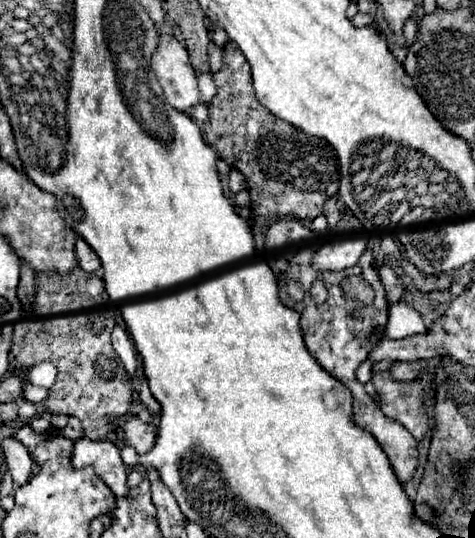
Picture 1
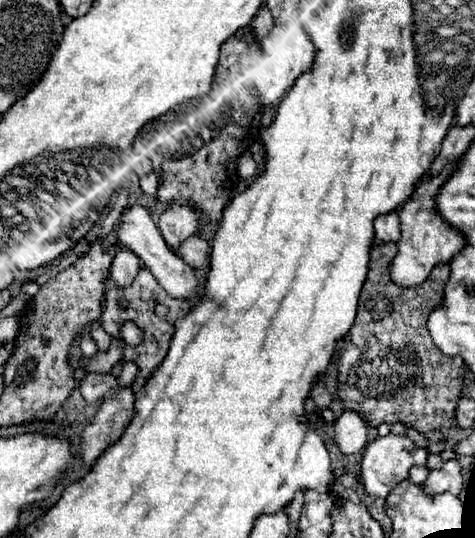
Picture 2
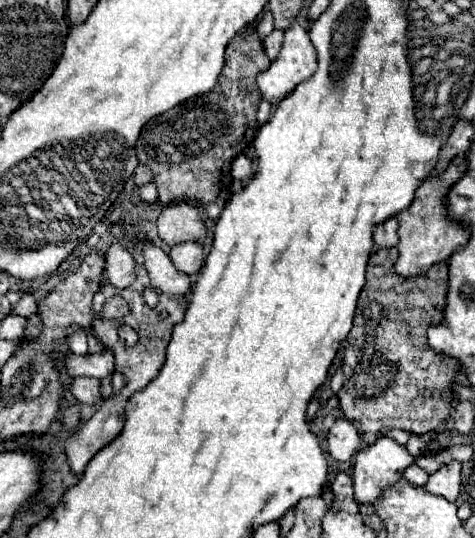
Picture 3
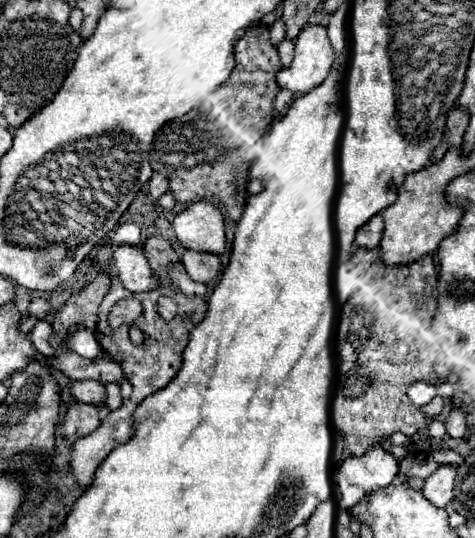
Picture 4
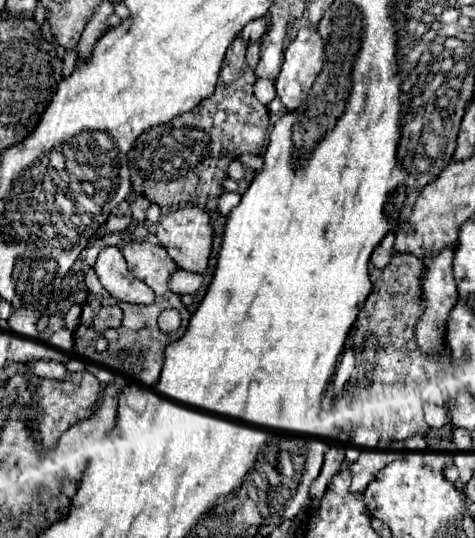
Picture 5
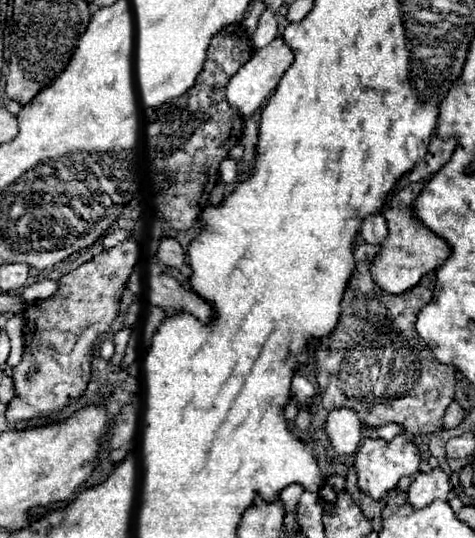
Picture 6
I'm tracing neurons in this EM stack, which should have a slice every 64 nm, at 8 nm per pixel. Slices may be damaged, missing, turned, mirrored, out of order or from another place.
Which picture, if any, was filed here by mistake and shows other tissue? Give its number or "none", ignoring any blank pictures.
none

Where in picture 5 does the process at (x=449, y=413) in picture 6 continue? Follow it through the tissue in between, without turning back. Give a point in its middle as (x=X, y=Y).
(x=462, y=438)

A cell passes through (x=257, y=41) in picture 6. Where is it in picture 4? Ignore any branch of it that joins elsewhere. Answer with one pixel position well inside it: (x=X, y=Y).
(x=286, y=48)

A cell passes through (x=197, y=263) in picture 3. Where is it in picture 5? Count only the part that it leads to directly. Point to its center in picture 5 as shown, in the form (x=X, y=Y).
(x=182, y=284)

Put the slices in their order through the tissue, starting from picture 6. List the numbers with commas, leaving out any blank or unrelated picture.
6, 2, 3, 4, 1, 5

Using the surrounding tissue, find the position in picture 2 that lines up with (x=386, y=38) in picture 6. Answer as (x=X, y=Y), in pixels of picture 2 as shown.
(x=400, y=34)

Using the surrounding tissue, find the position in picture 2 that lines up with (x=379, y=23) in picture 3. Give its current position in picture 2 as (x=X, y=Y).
(x=383, y=20)

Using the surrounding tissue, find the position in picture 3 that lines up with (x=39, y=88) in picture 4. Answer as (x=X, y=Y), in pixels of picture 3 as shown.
(x=30, y=84)

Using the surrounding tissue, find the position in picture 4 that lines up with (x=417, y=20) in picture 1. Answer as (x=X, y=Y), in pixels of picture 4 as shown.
(x=68, y=14)

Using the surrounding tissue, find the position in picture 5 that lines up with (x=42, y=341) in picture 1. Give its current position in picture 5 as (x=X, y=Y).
(x=423, y=365)

